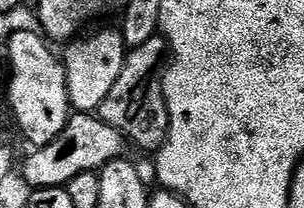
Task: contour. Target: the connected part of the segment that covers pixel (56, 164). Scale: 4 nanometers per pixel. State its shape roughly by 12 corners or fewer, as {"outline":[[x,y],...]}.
{"outline":[[75,113],[30,152],[31,189],[66,187],[77,173],[124,158],[123,134]]}

